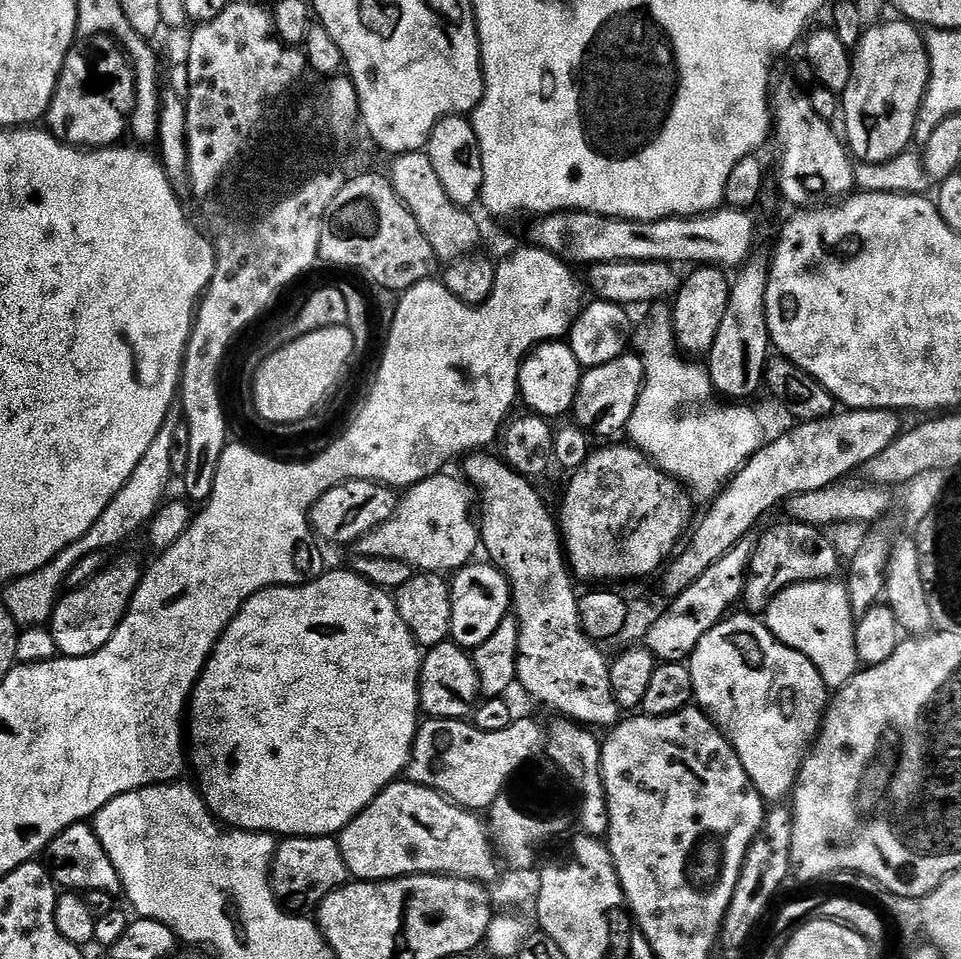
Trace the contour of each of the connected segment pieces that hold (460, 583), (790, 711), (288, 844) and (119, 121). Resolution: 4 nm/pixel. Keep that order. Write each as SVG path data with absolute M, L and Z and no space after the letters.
M469 562L451 577L452 613L450 614L451 643L465 650L482 646L510 612L512 588L508 580L491 562Z
M749 614L736 615L729 615L714 625L687 661L694 682L692 695L695 703L707 711L716 727L732 743L762 799L787 801L800 776L800 767L820 735L824 713L830 703L830 690L810 658L778 640L763 619Z
M306 836L284 838L277 843L276 853L272 855L270 879L272 893L281 905L308 903L316 906L337 888L349 883L350 873L342 858L340 845L333 837Z
M96 38L89 44L92 45L81 52L69 52L44 119L57 141L81 150L119 145L124 132L126 136L126 127L136 104L136 80L131 60L111 39Z

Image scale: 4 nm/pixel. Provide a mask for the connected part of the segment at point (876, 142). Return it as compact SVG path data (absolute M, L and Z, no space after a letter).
M903 18L895 19L863 29L859 44L854 48L848 85L842 91L843 135L847 147L857 161L867 164L881 164L905 151L911 145L908 143L913 143L920 104L928 89L928 48L924 45L921 29Z

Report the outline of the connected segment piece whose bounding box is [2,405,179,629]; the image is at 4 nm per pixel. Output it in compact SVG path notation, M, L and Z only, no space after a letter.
M171 405L170 410L172 416L166 414L162 430L158 430L154 442L150 442L138 466L134 466L134 474L130 474L126 486L122 486L122 490L114 494L110 506L102 510L102 518L98 518L98 522L94 522L94 526L90 526L90 530L86 530L86 534L82 534L78 542L66 546L66 550L58 553L45 568L18 577L3 589L2 602L12 621L21 629L47 625L51 621L64 579L70 574L70 570L74 570L74 566L78 566L78 562L82 562L82 558L95 552L103 553L104 548L114 547L132 535L142 524L147 525L151 521L161 505L160 498L168 488L168 479L172 480L174 476L170 464L170 446L174 446L174 430L178 430L179 424L176 422L176 408Z

